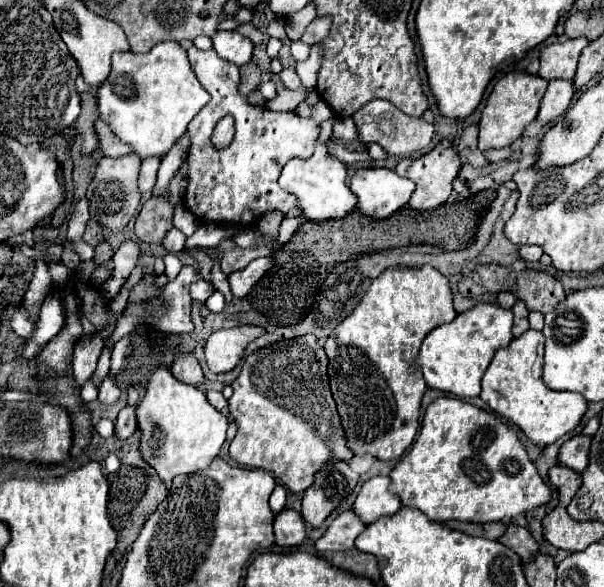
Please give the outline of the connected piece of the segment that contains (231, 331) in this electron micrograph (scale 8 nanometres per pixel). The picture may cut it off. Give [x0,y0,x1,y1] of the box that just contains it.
[205,326,265,374]

